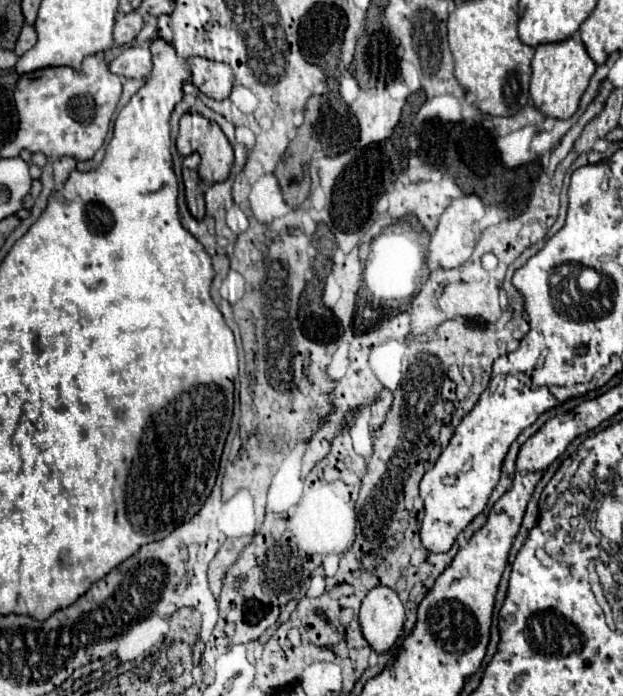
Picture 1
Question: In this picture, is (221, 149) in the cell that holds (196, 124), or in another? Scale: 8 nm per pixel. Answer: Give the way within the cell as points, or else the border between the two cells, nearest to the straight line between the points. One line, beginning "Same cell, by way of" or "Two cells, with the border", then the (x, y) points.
Same cell, by way of (204, 127), (222, 147)

